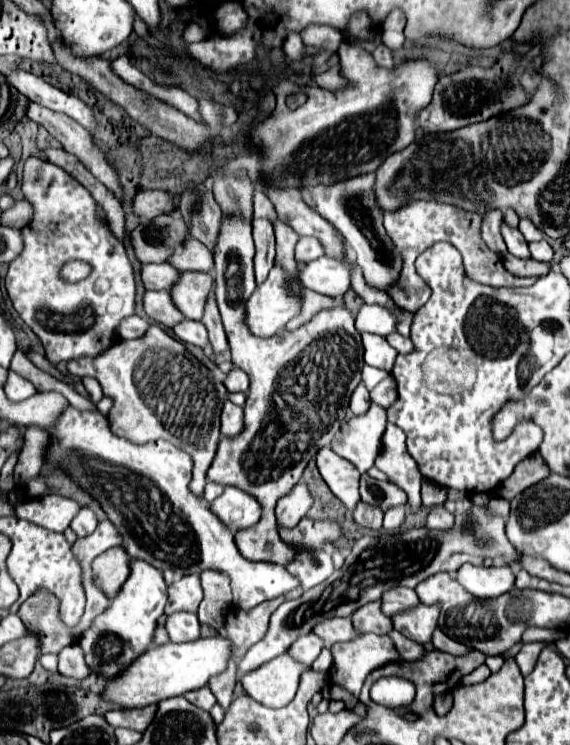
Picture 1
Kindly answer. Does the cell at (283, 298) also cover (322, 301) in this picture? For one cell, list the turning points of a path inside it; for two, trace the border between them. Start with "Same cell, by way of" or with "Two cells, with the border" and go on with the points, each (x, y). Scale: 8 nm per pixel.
Two cells, with the border (285, 332), (286, 324), (298, 315), (301, 306), (300, 295), (287, 287), (290, 282)

